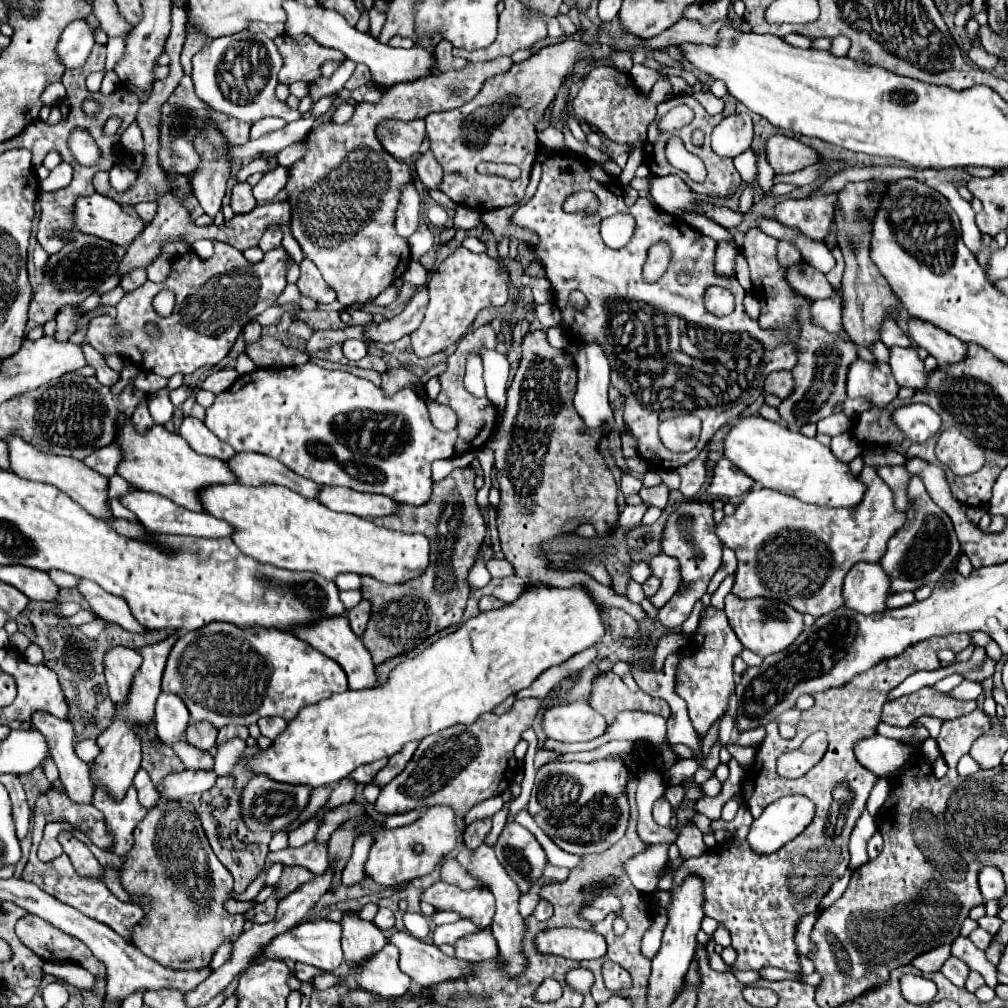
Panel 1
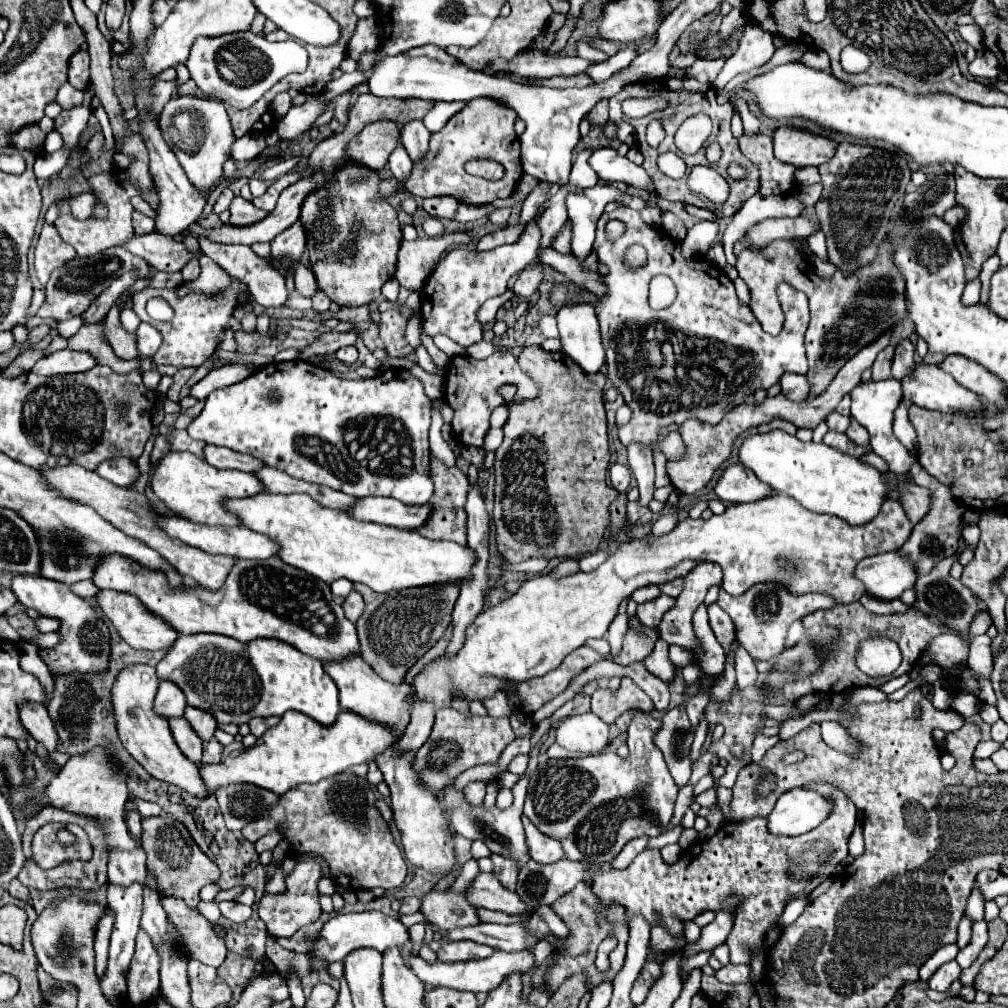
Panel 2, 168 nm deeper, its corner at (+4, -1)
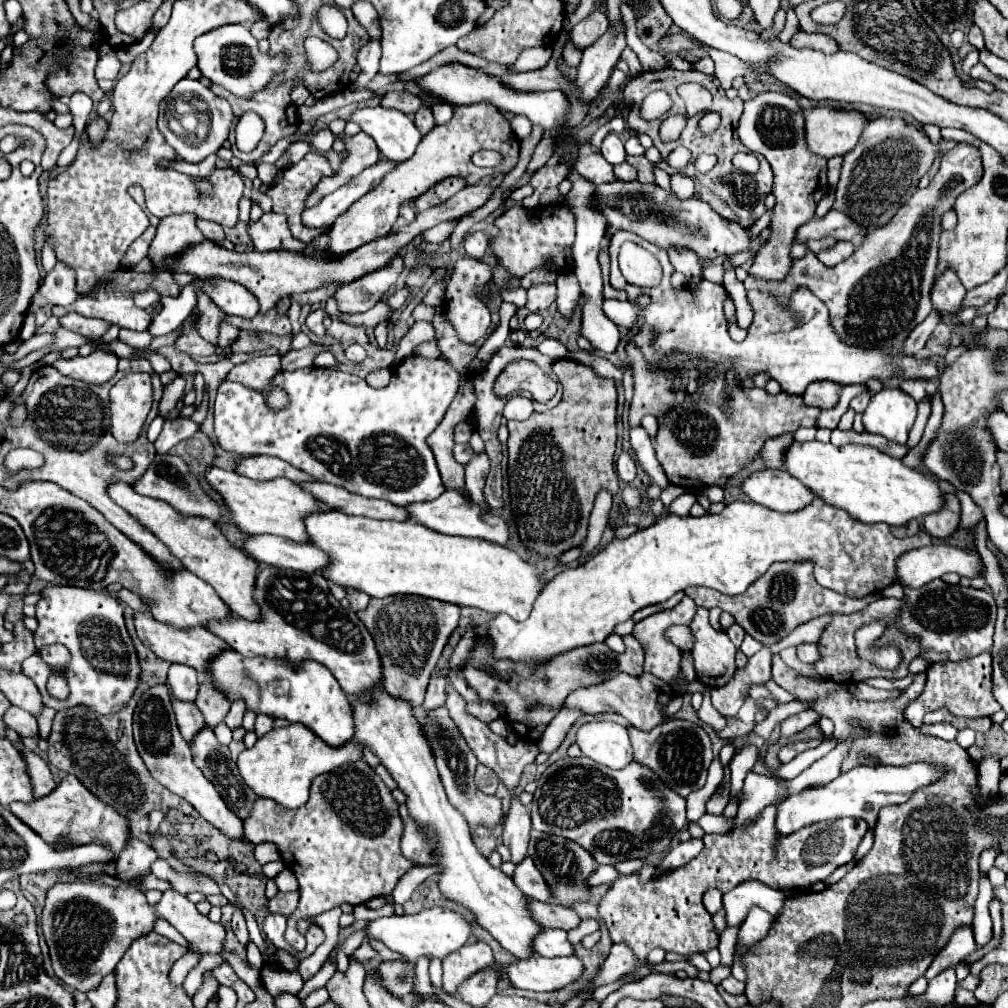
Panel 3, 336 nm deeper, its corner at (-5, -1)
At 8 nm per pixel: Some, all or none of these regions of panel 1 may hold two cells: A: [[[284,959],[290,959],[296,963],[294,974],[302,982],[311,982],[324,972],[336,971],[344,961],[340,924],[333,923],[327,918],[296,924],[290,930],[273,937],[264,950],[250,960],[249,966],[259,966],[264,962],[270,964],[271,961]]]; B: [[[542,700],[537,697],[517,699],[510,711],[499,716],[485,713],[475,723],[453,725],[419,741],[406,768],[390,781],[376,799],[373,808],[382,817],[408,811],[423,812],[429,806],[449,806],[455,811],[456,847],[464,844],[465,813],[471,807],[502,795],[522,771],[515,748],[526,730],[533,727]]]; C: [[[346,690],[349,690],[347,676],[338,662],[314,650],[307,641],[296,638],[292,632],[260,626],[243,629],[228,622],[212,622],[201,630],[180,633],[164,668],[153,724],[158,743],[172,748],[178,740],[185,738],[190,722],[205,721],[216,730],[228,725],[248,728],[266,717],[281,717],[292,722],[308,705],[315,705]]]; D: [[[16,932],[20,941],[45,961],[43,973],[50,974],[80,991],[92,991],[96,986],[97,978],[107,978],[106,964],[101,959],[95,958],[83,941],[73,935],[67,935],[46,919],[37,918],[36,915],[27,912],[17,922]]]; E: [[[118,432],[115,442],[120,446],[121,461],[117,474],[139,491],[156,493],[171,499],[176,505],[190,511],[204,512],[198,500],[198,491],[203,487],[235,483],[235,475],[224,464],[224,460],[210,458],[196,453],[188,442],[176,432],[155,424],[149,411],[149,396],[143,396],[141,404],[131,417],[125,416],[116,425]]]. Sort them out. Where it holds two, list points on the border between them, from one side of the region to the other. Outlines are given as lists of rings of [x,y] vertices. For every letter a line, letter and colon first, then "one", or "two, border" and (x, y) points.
A: two, border (296, 964), (300, 962), (307, 963), (325, 971)
B: one
C: two, border (161, 692), (165, 691), (175, 694), (185, 705), (191, 721)
D: two, border (45, 962), (75, 962), (86, 968), (96, 978)
E: two, border (131, 417), (133, 425), (139, 431), (155, 424)

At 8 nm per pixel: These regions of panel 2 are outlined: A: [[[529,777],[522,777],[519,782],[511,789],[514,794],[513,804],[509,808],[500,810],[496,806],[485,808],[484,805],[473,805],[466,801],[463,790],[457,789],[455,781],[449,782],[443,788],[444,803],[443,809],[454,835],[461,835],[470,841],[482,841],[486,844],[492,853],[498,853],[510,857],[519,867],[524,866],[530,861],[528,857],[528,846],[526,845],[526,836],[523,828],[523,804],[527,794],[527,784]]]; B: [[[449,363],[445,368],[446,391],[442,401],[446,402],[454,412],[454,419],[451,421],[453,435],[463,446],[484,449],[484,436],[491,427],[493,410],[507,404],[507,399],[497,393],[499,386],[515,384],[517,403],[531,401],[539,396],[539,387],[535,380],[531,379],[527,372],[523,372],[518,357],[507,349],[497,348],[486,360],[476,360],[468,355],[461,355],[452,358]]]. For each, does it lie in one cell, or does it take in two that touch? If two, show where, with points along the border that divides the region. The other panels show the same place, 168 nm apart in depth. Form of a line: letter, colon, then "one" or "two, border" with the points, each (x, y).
A: one
B: one

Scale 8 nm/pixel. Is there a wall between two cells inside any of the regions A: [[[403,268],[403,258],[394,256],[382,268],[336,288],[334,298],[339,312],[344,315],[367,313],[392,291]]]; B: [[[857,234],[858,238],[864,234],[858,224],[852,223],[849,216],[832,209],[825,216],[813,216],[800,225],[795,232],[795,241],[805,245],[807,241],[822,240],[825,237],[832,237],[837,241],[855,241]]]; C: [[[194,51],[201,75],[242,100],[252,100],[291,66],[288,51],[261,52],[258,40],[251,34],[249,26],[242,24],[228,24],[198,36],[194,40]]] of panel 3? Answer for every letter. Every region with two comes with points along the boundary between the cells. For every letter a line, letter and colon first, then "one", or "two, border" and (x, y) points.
A: one
B: one
C: one

